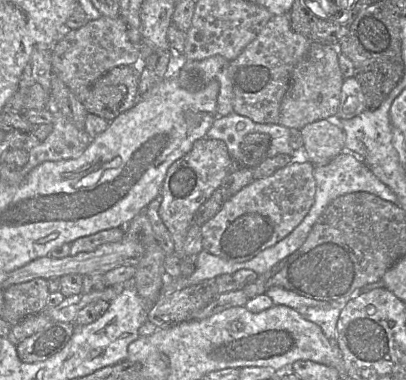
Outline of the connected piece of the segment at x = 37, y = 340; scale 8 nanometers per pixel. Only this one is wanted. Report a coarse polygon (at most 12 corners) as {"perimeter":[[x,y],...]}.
{"perimeter":[[51,321],[16,344],[24,363],[62,350],[74,323]]}

